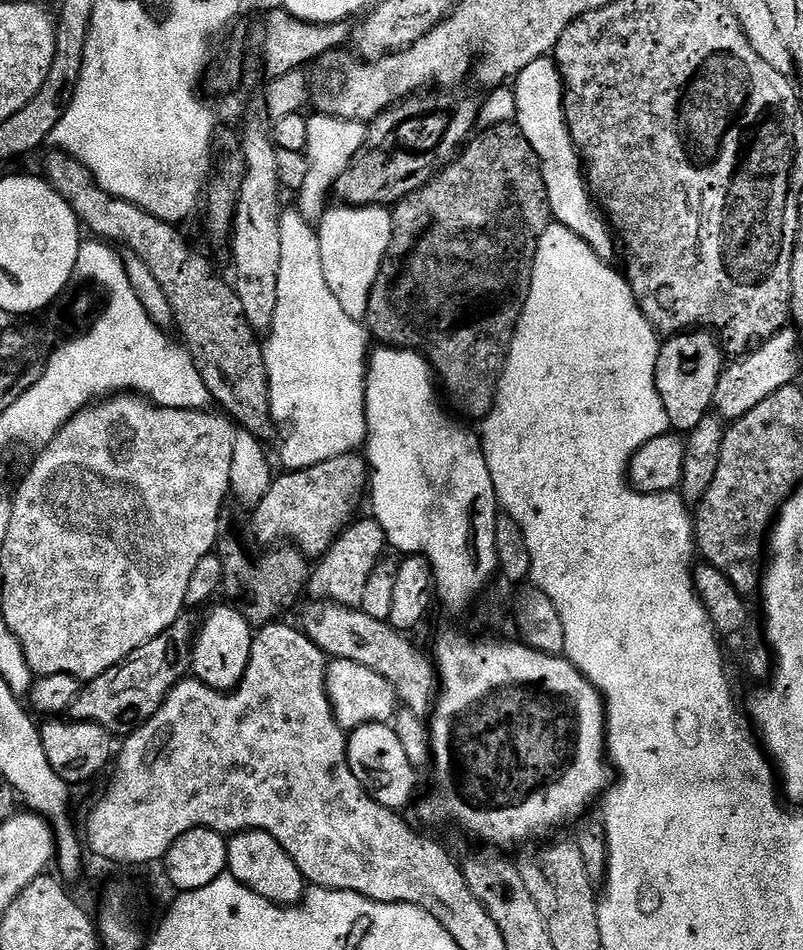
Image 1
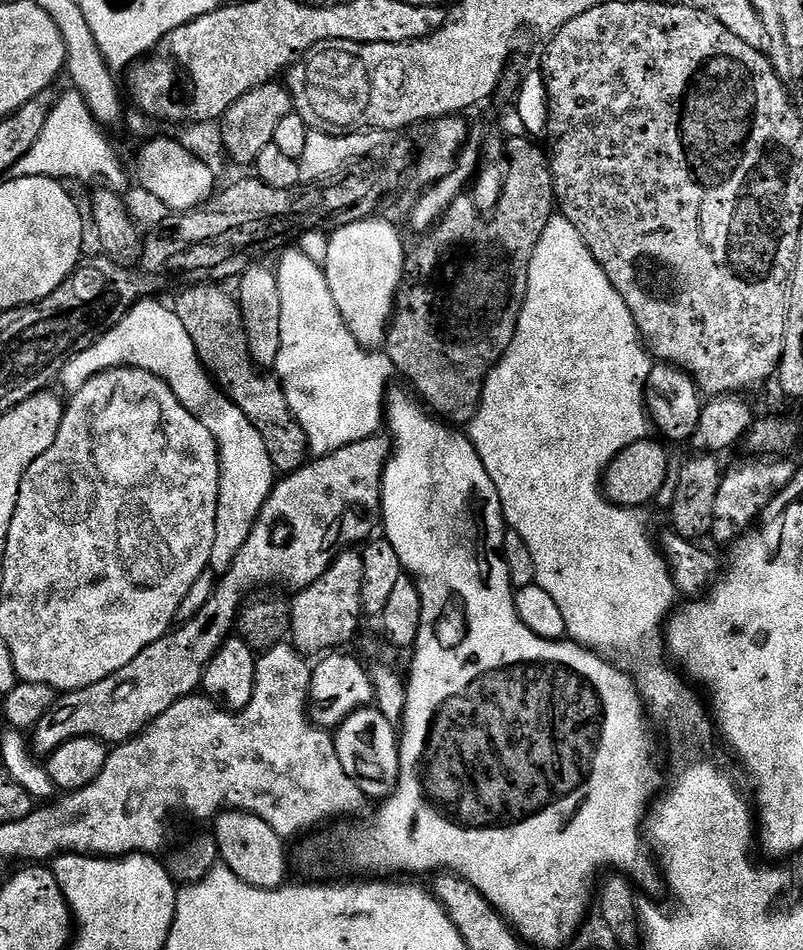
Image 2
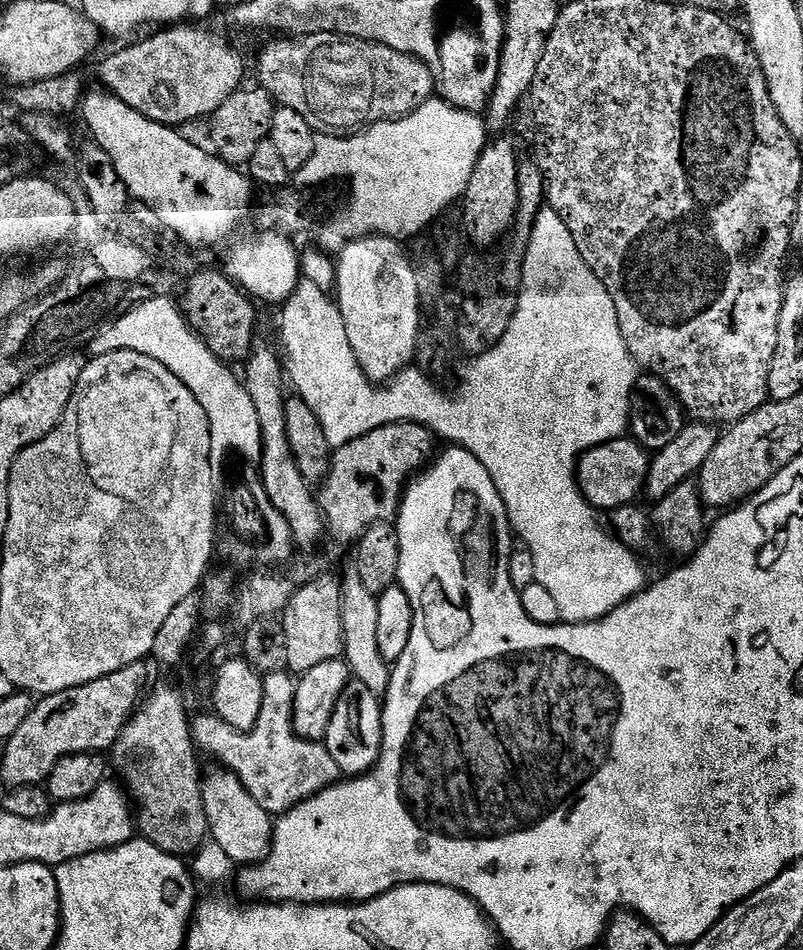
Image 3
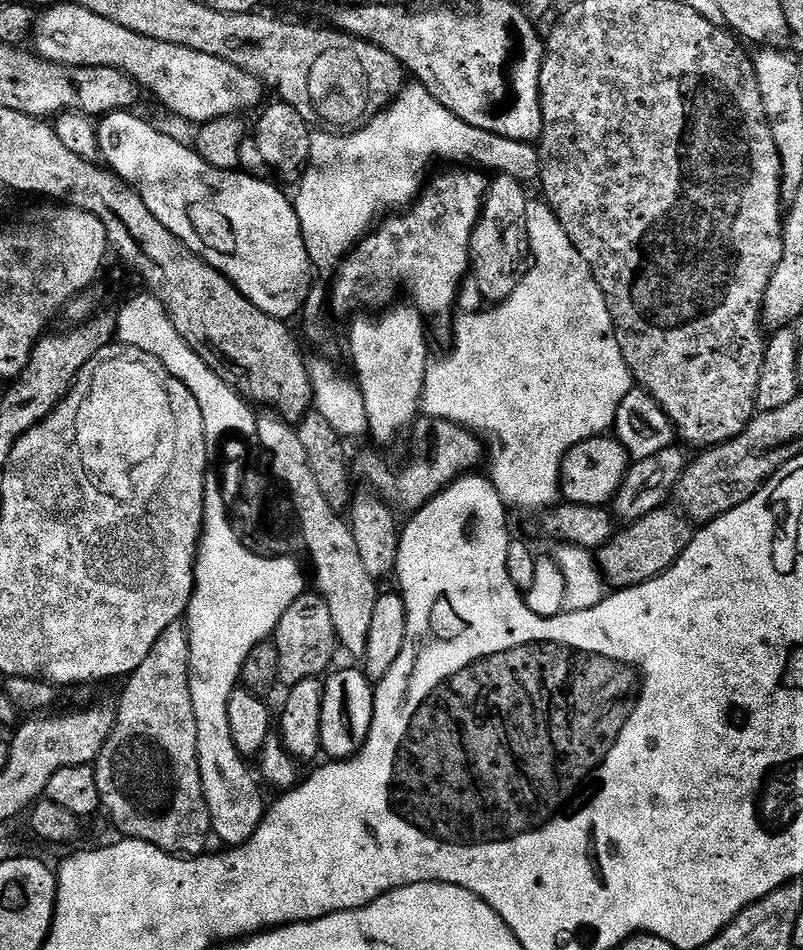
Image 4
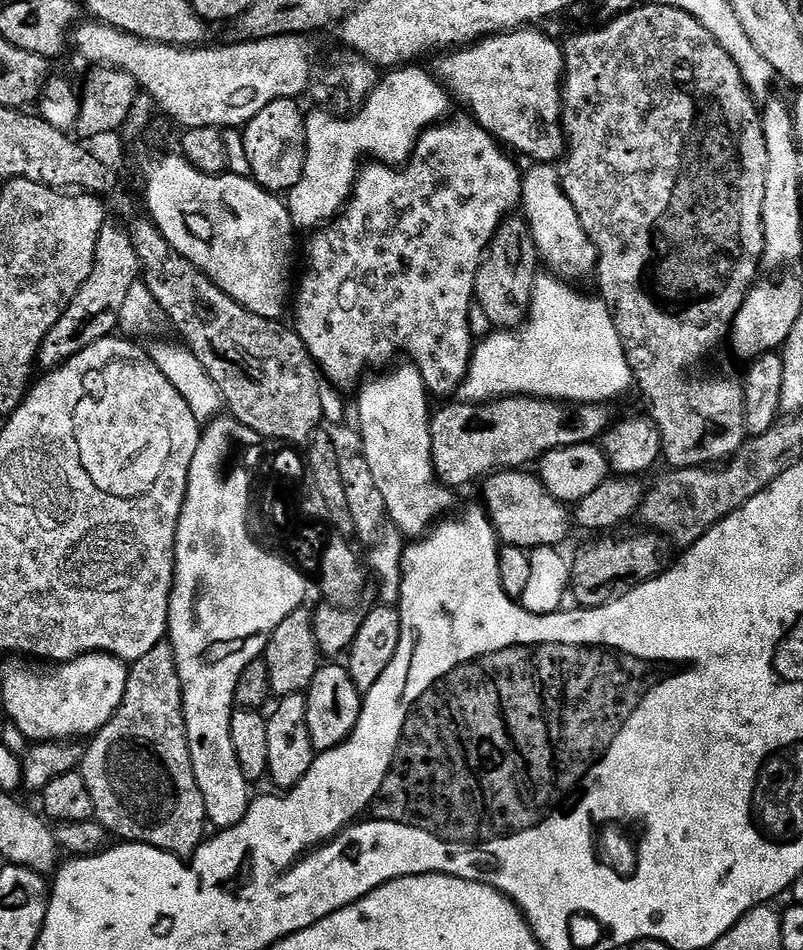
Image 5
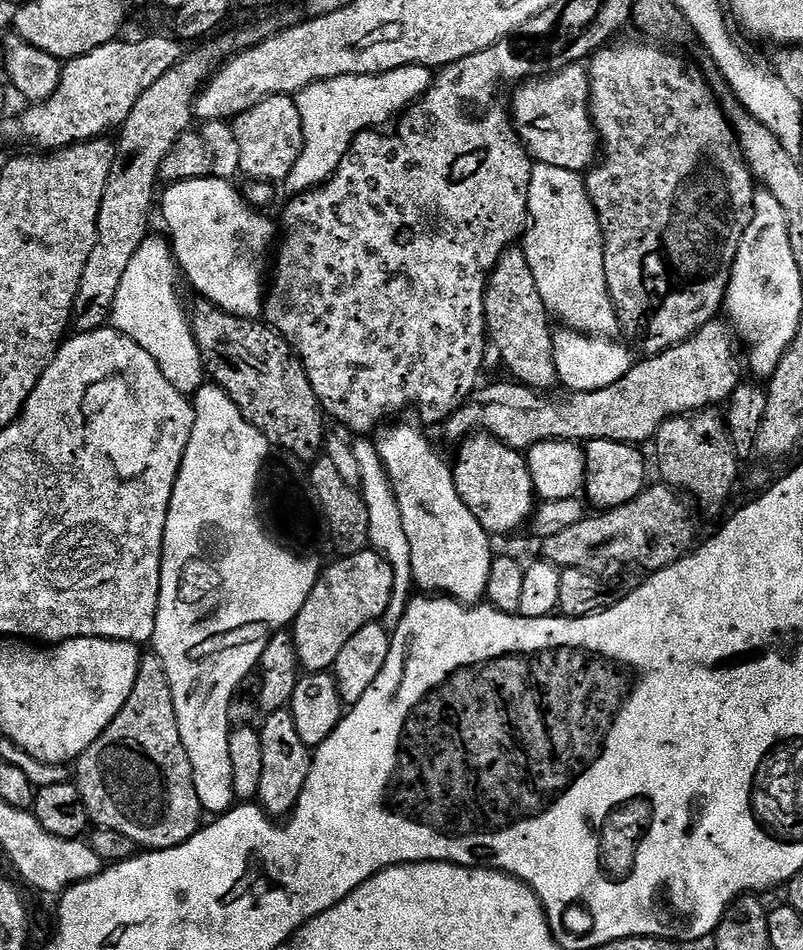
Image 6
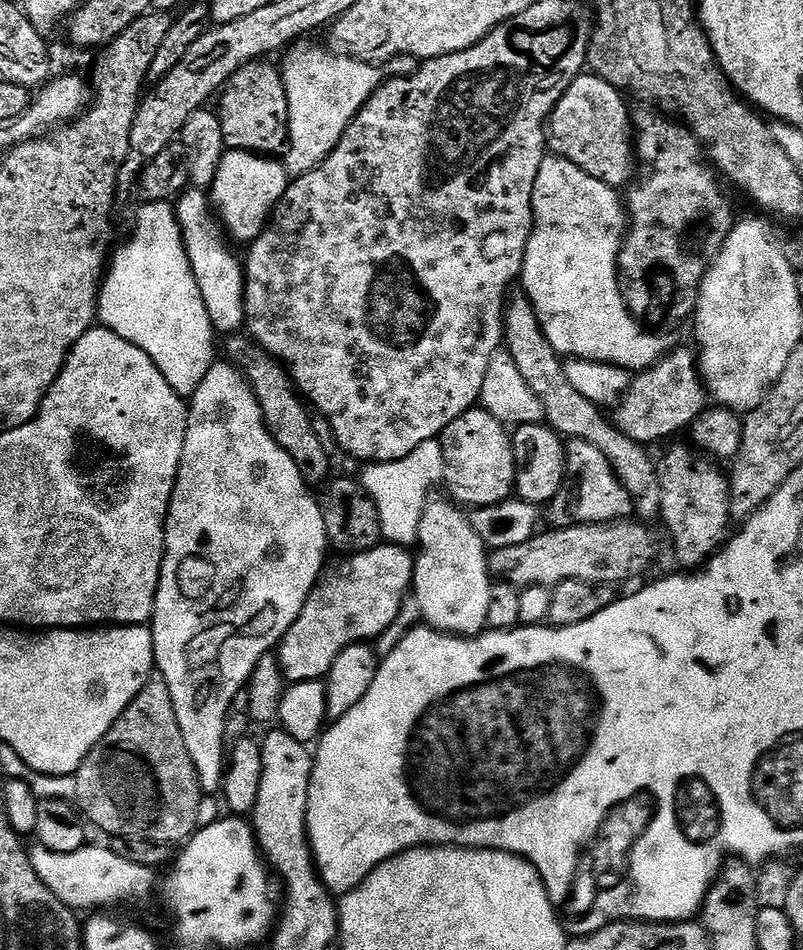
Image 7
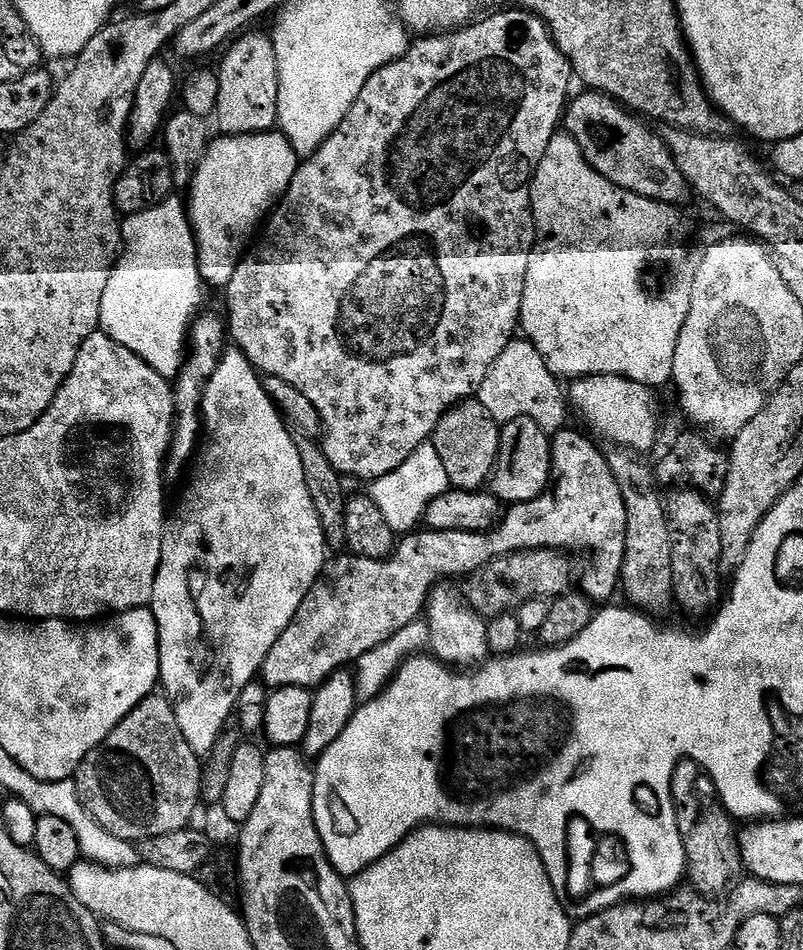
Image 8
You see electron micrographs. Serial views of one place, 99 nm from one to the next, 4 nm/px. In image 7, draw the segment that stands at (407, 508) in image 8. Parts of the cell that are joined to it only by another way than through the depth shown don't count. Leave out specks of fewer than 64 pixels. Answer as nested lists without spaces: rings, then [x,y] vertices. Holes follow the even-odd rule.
[[[439,439],[427,440],[404,459],[394,463],[365,465],[360,477],[364,492],[375,502],[379,512],[381,537],[400,547],[413,547],[417,543],[418,526],[427,508],[430,492],[443,483],[444,456]]]

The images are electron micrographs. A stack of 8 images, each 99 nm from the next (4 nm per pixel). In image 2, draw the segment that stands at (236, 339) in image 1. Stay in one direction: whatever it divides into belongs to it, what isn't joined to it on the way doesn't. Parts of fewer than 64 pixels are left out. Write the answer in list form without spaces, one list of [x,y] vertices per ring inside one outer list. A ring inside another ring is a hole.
[[[196,282],[188,287],[192,288],[186,289],[177,298],[174,310],[178,318],[182,318],[182,326],[186,326],[186,334],[190,334],[198,350],[200,365],[216,381],[216,387],[228,393],[238,410],[242,410],[242,414],[254,422],[258,434],[262,434],[262,442],[266,442],[270,462],[276,467],[277,473],[297,472],[310,459],[308,439],[286,402],[279,379],[272,374],[256,376],[258,366],[248,353],[246,330],[237,297],[233,293],[231,296],[224,289],[227,287],[216,282]]]

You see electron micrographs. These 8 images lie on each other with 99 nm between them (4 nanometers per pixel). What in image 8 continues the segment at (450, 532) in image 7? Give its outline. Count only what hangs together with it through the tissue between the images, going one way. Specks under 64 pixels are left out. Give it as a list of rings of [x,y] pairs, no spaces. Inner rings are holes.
[[[437,586],[432,589],[426,605],[426,619],[430,630],[430,652],[440,663],[460,670],[472,670],[489,659],[488,620],[468,603],[465,593],[456,588]]]

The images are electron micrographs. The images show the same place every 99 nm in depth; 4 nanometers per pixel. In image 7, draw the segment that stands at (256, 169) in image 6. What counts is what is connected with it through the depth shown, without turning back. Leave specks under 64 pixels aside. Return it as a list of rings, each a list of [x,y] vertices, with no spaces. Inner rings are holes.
[[[253,62],[233,74],[219,97],[218,115],[222,122],[225,149],[234,152],[258,152],[275,157],[288,147],[290,110],[284,89],[284,78],[272,62]]]

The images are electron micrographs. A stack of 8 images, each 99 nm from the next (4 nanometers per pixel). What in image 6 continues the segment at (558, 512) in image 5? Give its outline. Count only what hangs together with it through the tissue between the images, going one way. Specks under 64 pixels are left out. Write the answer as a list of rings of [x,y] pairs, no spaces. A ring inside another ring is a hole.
[[[475,433],[459,445],[458,462],[453,463],[452,477],[458,496],[489,535],[502,536],[516,531],[532,518],[536,495],[530,478],[527,457],[501,443],[488,433]]]

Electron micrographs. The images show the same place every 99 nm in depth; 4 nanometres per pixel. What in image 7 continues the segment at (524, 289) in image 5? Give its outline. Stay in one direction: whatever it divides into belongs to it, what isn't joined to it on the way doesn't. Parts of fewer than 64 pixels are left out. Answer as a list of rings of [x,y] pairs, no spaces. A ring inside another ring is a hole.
[[[526,298],[513,299],[504,313],[503,347],[513,356],[513,362],[525,378],[530,390],[537,395],[545,410],[544,419],[553,432],[564,438],[575,438],[590,442],[590,446],[602,450],[606,454],[606,462],[614,470],[620,485],[630,494],[635,515],[641,521],[655,521],[662,506],[662,486],[657,461],[647,447],[639,444],[634,438],[622,434],[611,419],[603,416],[601,405],[593,402],[591,395],[579,392],[570,382],[565,361],[550,346],[542,326],[538,322],[538,314],[534,306]]]

